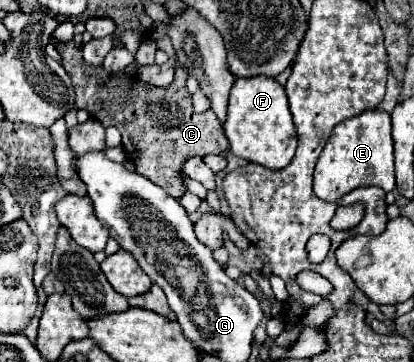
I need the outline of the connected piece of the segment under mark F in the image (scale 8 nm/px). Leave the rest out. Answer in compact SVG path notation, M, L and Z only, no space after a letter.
M268 76L236 78L230 92L228 116L222 128L224 136L230 142L230 152L236 154L238 158L274 170L288 166L290 160L294 158L298 144L296 126L292 122L286 92L274 78Z

